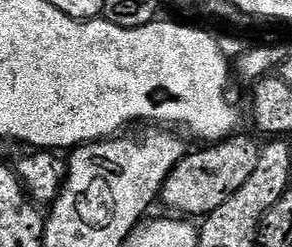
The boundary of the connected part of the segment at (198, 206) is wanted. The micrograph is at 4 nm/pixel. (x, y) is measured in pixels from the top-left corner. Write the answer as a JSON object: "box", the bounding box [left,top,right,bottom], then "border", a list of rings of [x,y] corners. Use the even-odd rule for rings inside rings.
{"box":[161,133,260,217],"border":[[[239,133],[221,143],[204,146],[204,151],[192,150],[184,155],[173,173],[169,173],[161,192],[161,203],[171,210],[168,212],[179,217],[206,217],[213,213],[213,209],[225,205],[225,201],[229,201],[229,197],[233,197],[233,193],[245,185],[253,169],[257,169],[260,148],[258,142],[255,144]]]}

